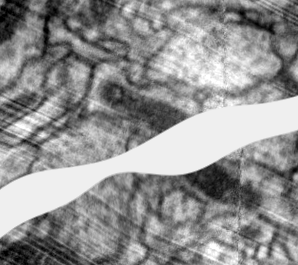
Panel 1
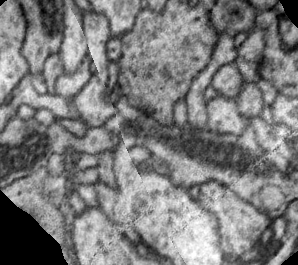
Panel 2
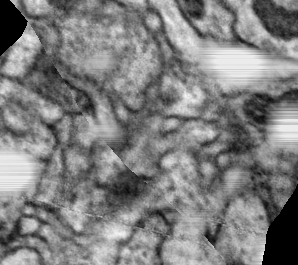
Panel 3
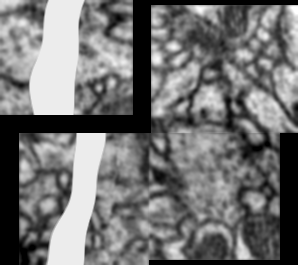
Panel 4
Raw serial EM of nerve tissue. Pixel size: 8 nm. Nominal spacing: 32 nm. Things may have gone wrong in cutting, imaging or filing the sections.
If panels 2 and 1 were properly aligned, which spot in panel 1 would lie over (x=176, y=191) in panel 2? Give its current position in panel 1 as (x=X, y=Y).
(x=191, y=79)

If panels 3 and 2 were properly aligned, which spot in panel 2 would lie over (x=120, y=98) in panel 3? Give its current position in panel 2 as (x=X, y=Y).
(x=176, y=107)

